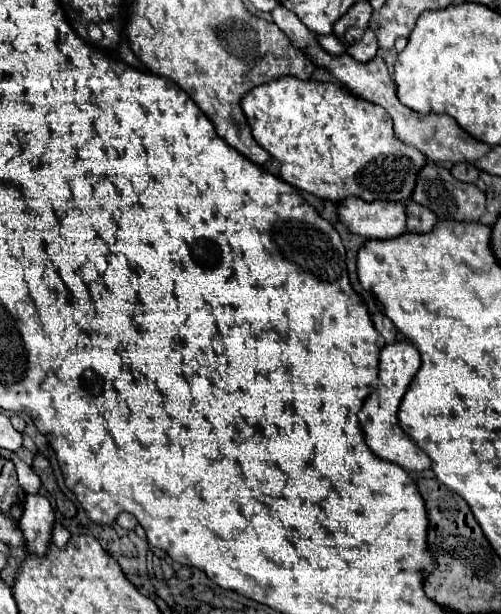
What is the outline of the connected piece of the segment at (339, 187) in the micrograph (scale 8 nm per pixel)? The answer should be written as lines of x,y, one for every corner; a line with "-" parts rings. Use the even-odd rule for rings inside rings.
279,77
251,89
241,99
241,109
253,131
255,141
279,161
283,181
299,191
307,191
319,199
341,201
345,197
361,197
365,201
385,199
405,203
411,199
415,175
427,163
427,157
411,145
401,143
391,127
391,117
383,107
369,103
341,85
321,81
301,81
295,77

